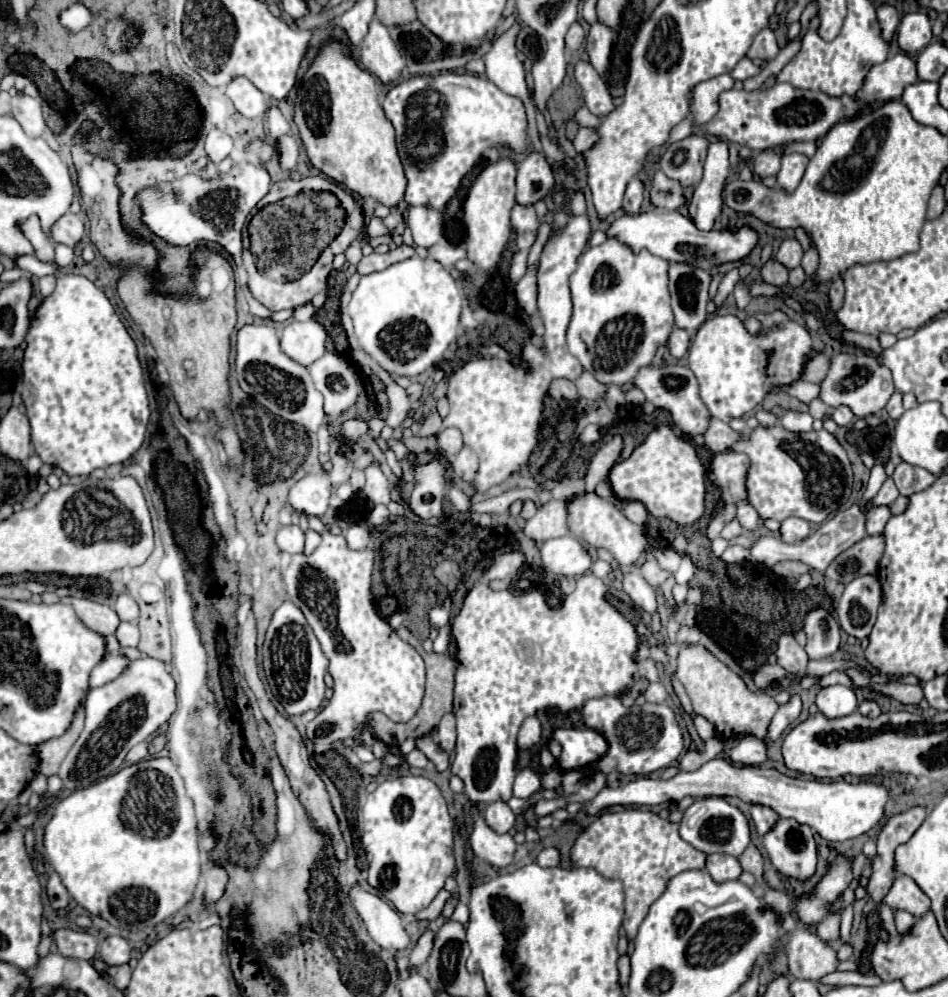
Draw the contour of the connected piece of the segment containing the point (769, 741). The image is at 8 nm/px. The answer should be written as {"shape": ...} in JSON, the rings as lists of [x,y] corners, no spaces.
{"shape":[[[791,695],[789,703],[781,705],[779,711],[775,713],[771,725],[769,725],[769,735],[765,739],[765,745],[773,745],[773,741],[787,729],[789,723],[793,723],[801,713],[801,697],[799,695]]]}

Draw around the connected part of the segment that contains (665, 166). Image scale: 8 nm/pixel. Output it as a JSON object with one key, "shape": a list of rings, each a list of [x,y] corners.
{"shape":[[[693,133],[677,143],[671,143],[661,157],[661,171],[669,179],[683,183],[683,189],[695,187],[703,175],[707,147],[707,137],[699,133]]]}

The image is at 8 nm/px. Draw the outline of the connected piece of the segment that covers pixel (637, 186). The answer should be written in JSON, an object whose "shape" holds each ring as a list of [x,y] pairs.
{"shape":[[[631,179],[627,183],[627,191],[625,191],[625,199],[623,199],[623,211],[625,213],[639,213],[639,207],[643,203],[643,193],[645,193],[645,185],[641,179]]]}

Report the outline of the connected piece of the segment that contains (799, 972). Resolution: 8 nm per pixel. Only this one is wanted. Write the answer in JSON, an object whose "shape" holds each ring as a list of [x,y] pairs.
{"shape":[[[795,929],[787,943],[789,971],[795,979],[819,981],[823,975],[837,971],[839,959],[835,947],[817,939],[811,931]]]}

